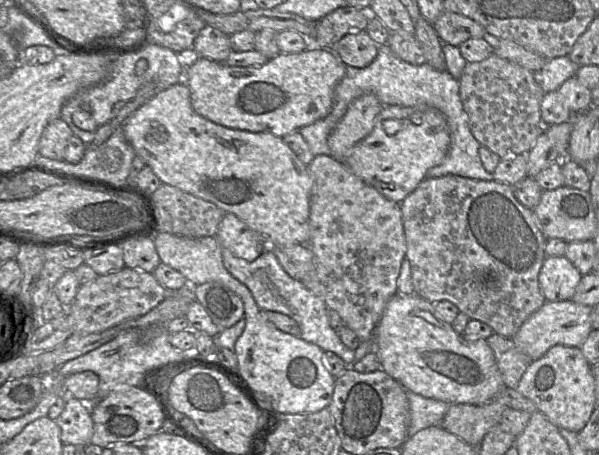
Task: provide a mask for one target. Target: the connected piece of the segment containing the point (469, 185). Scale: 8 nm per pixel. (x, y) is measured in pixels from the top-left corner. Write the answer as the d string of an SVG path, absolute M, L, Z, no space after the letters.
M456 175L425 178L401 203L402 220L406 239L406 257L410 261L414 294L431 302L449 301L470 319L489 325L493 332L505 338L512 338L522 324L546 302L539 285L539 272L547 257L546 237L533 210L521 204L515 197L512 186L492 181L475 180Z

